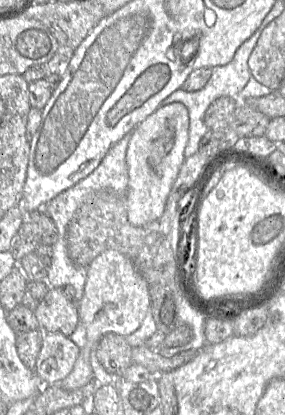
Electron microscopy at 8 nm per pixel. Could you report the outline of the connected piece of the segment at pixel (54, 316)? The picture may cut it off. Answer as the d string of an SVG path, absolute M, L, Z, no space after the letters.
M50 287L44 299L34 310L39 329L62 333L69 337L79 324L77 306L61 289Z

